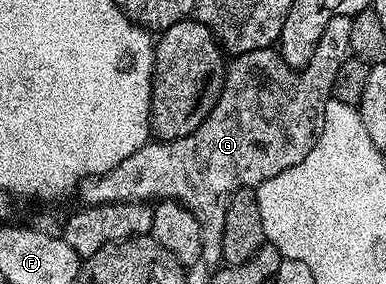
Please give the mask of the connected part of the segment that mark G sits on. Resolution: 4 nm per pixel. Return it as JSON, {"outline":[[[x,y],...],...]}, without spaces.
{"outline":[[[333,17],[328,23],[328,27],[324,27],[324,35],[320,35],[320,43],[316,43],[313,55],[307,60],[304,68],[293,70],[290,66],[285,65],[282,61],[281,53],[273,48],[253,49],[247,53],[237,54],[226,66],[226,78],[224,79],[224,87],[220,91],[220,99],[212,107],[212,111],[204,119],[204,123],[200,123],[200,127],[196,127],[196,131],[192,131],[187,137],[181,137],[175,141],[159,141],[151,140],[149,143],[142,145],[135,153],[128,155],[128,159],[124,159],[124,163],[116,163],[116,167],[112,167],[112,171],[102,173],[99,177],[88,177],[76,190],[76,196],[79,197],[83,206],[102,205],[102,204],[122,204],[129,201],[153,202],[155,199],[164,201],[178,201],[188,211],[192,211],[192,215],[196,215],[196,223],[200,223],[200,235],[202,236],[202,259],[203,266],[218,267],[223,264],[222,244],[224,243],[224,215],[226,207],[224,202],[231,193],[235,193],[237,189],[241,189],[246,182],[267,181],[279,174],[282,166],[292,165],[300,155],[307,153],[313,141],[314,134],[318,133],[319,121],[322,120],[323,101],[327,101],[332,97],[334,91],[334,80],[336,79],[336,71],[340,71],[340,67],[345,63],[347,57],[351,56],[350,44],[352,43],[352,23],[349,17]]]}

